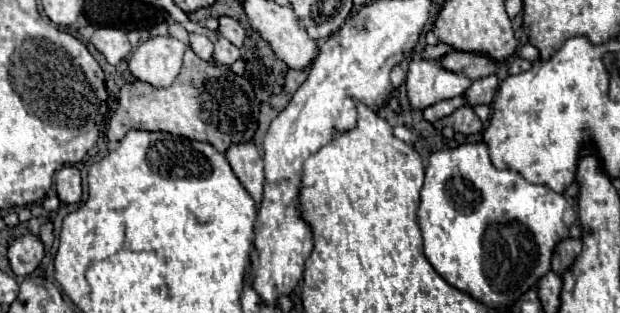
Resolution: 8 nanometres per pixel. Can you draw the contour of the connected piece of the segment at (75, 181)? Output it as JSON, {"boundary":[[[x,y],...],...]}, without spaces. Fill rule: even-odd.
{"boundary":[[[64,166],[56,172],[56,188],[62,204],[78,204],[82,200],[82,178],[76,166]]]}

